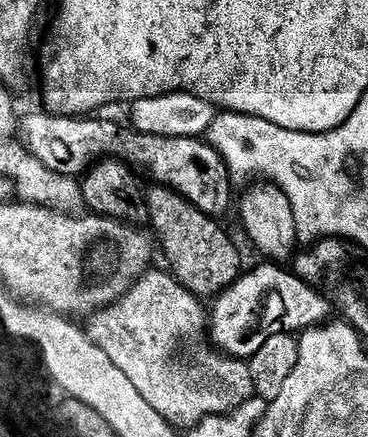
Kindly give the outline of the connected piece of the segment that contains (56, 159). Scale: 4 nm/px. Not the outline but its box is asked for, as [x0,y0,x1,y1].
[18,111,234,219]

